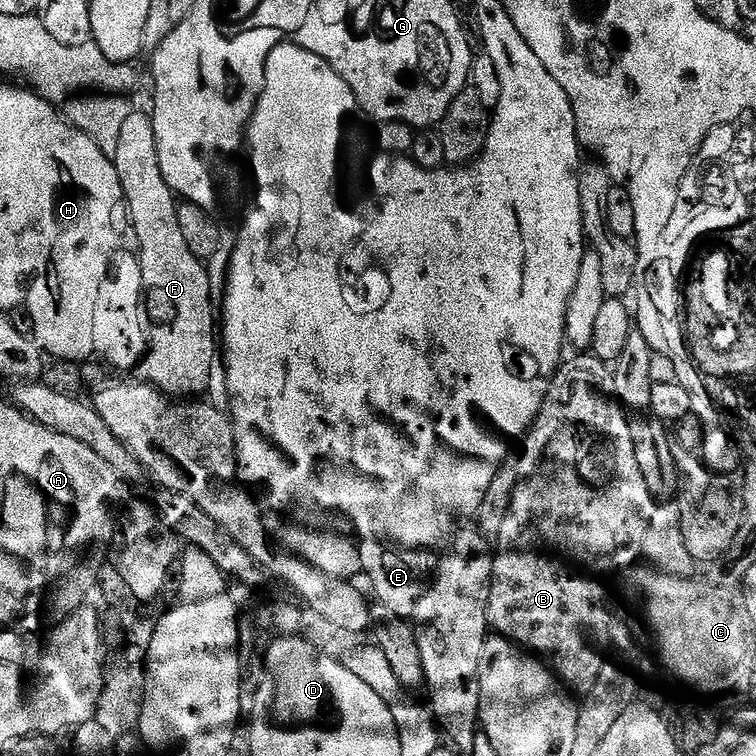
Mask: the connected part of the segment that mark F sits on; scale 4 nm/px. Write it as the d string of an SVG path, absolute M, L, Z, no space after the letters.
M133 110L123 123L119 135L118 152L114 159L118 178L122 182L124 201L128 203L133 230L138 245L143 299L146 301L146 320L150 325L150 339L146 344L143 360L138 365L139 379L152 384L165 396L196 398L208 388L212 380L212 367L218 364L218 316L212 313L212 280L208 277L205 261L190 254L186 238L178 226L178 200L172 187L162 178L162 166L158 166L158 146L154 138L152 117L147 111Z

